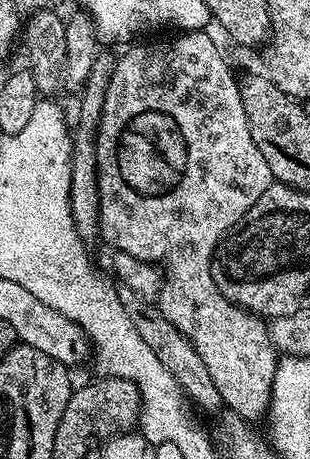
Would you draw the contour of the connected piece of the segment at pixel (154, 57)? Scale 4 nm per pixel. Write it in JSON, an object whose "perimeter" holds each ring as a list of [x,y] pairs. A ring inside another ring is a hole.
{"perimeter":[[[182,32],[174,36],[171,42],[150,42],[147,46],[131,45],[129,47],[131,50],[122,59],[120,57],[117,59],[108,84],[108,92],[104,96],[104,112],[100,116],[98,138],[94,141],[96,160],[98,161],[98,187],[100,188],[100,224],[98,228],[101,241],[106,241],[111,246],[111,251],[136,256],[136,260],[153,262],[164,271],[162,290],[158,293],[156,306],[200,354],[205,367],[208,368],[209,375],[215,381],[217,391],[220,392],[223,407],[229,413],[238,414],[247,420],[265,419],[270,409],[272,386],[280,358],[270,341],[267,323],[258,315],[251,314],[250,311],[244,310],[240,306],[234,306],[222,295],[220,288],[216,288],[216,280],[210,271],[210,263],[216,246],[213,241],[209,242],[209,238],[221,240],[231,233],[246,217],[246,213],[254,207],[256,200],[260,200],[260,196],[269,188],[272,179],[268,160],[264,160],[260,148],[256,148],[256,144],[252,140],[252,132],[248,128],[248,116],[244,112],[239,79],[237,77],[234,79],[234,74],[230,71],[230,66],[226,63],[221,48],[208,35],[209,33],[206,32]]]}

